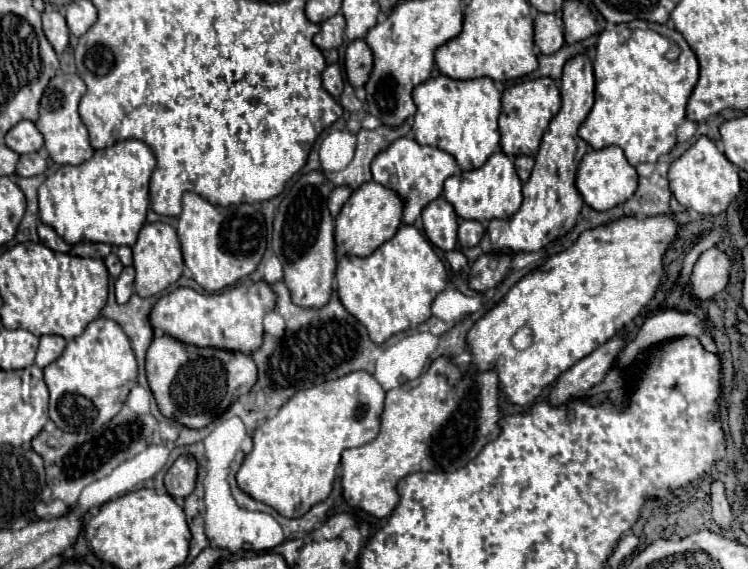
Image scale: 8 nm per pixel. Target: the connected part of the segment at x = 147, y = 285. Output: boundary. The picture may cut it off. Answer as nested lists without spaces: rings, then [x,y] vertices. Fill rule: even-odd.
[[[153,222],[145,224],[139,232],[139,238],[133,246],[133,268],[137,272],[135,276],[135,292],[143,298],[155,296],[175,284],[183,272],[183,256],[181,256],[181,244],[177,238],[177,232],[173,226],[165,222]]]

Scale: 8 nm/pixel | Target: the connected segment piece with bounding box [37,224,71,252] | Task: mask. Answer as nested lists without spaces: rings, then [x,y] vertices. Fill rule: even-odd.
[[[39,224],[39,226],[37,226],[37,234],[39,234],[41,244],[47,246],[47,248],[51,248],[51,250],[55,250],[55,252],[69,252],[69,250],[71,250],[71,246],[69,246],[67,242],[63,242],[63,240],[55,234],[55,230],[51,230],[51,228],[45,226],[45,224]]]

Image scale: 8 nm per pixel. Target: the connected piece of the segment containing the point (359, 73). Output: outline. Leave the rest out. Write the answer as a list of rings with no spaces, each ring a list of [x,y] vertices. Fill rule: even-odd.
[[[353,40],[345,52],[345,74],[353,88],[365,86],[373,68],[373,54],[365,40]]]

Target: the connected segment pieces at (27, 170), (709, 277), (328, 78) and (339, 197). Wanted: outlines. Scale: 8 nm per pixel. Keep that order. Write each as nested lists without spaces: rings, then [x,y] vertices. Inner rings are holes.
[[[23,154],[17,162],[17,174],[19,176],[37,176],[43,174],[47,168],[47,162],[41,154]]]
[[[713,246],[711,250],[703,252],[693,268],[689,284],[693,286],[693,296],[697,300],[709,300],[713,294],[721,292],[729,282],[731,258],[725,250]]]
[[[333,63],[329,64],[329,66],[325,68],[325,72],[323,72],[323,88],[325,88],[335,100],[339,100],[339,96],[341,96],[344,88],[344,78],[341,71],[342,68],[339,63]]]
[[[337,186],[337,188],[333,188],[333,192],[331,192],[331,196],[329,196],[329,210],[331,210],[333,216],[339,214],[341,206],[347,202],[347,198],[351,196],[351,192],[353,192],[353,190],[351,190],[349,186]]]

